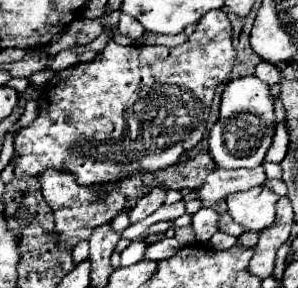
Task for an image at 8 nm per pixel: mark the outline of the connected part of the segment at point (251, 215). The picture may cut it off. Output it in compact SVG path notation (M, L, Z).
M254 187L250 191L242 191L226 197L228 213L232 215L232 219L244 225L246 231L254 231L254 233L272 227L276 201L278 195L274 195L264 187Z

